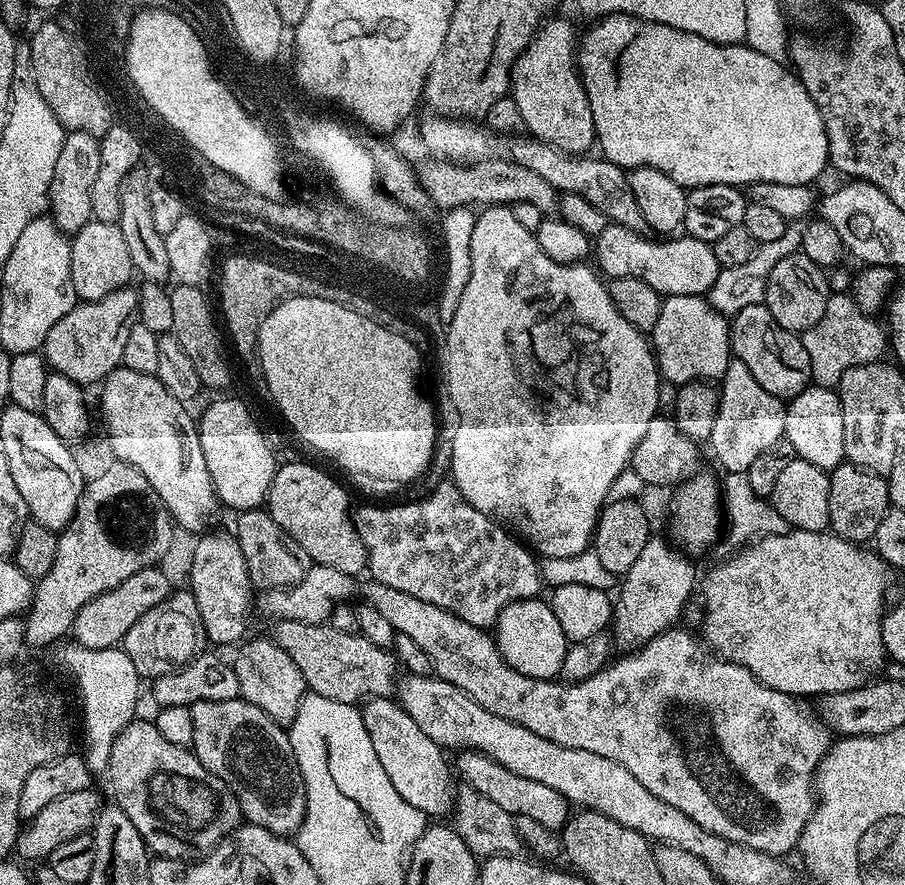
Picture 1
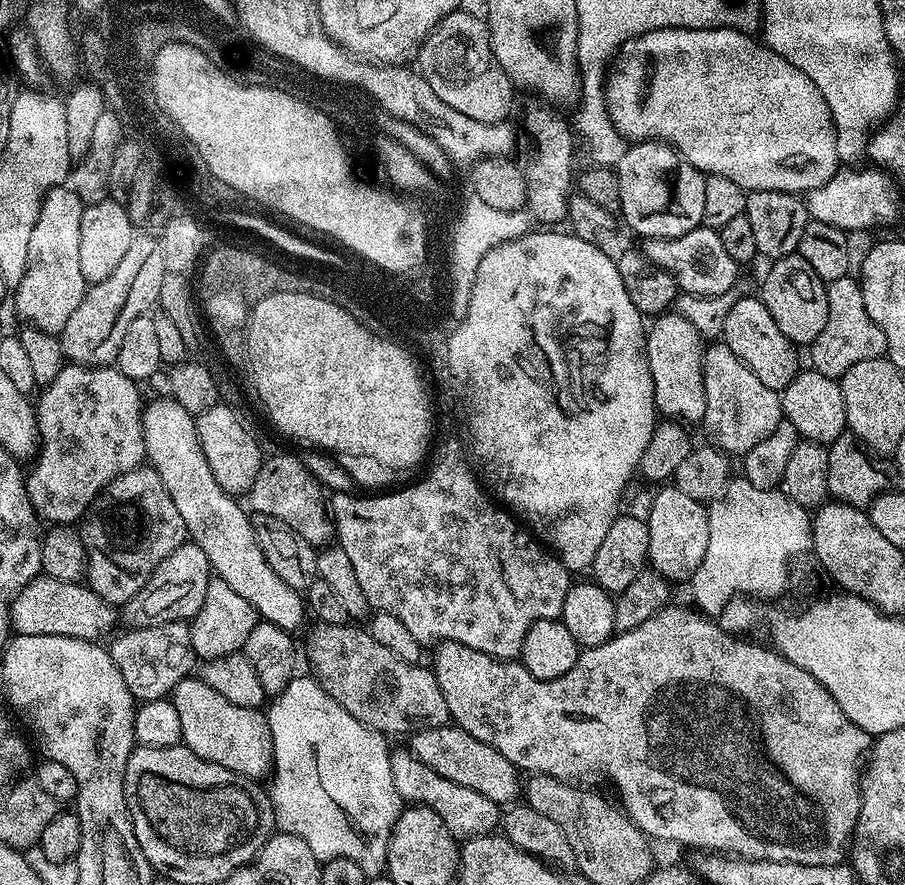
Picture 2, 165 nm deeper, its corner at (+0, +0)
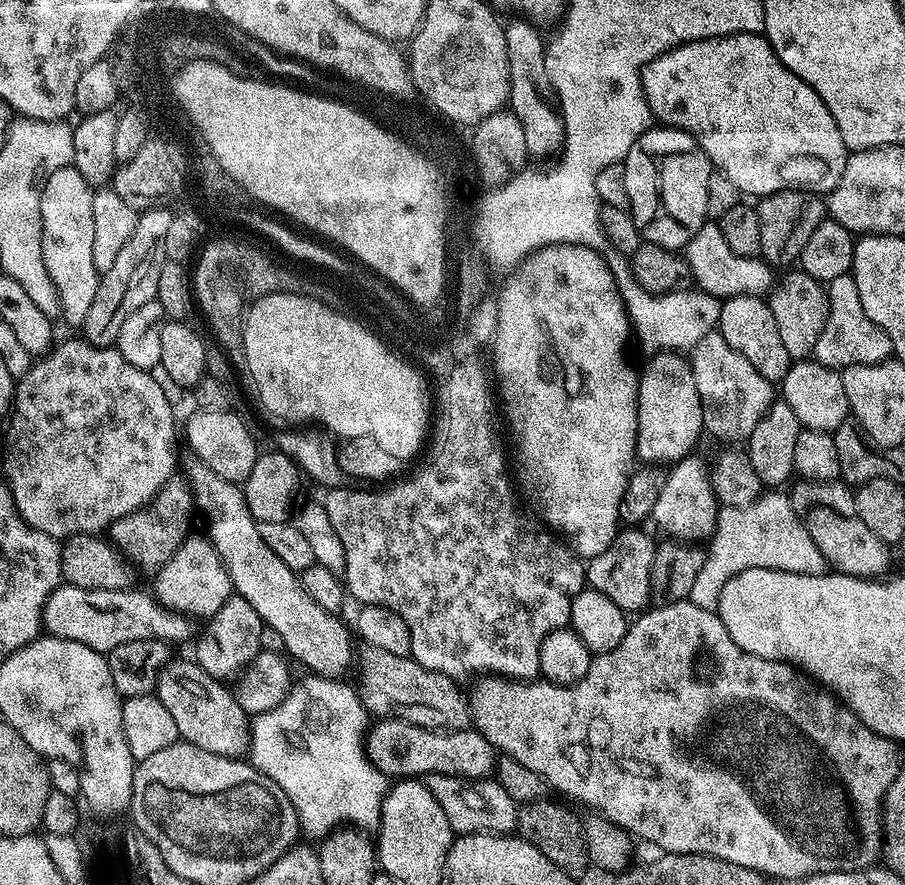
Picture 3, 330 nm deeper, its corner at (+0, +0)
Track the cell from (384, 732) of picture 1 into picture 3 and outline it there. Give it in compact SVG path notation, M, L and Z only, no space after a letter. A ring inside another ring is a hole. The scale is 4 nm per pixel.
M431 772L429 776L423 777L422 782L430 790L430 794L434 794L438 806L442 806L442 814L446 814L446 822L450 822L453 833L512 834L517 831L517 802L510 798L510 794L506 794L506 790L502 790L502 786L494 778L469 780L465 784L459 776Z

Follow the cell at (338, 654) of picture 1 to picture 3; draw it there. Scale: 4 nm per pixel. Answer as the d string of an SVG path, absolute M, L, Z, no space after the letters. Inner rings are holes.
M365 647L364 685L358 691L364 708L376 718L405 720L414 726L442 732L463 732L470 724L470 700L459 683L446 674L426 670L411 656Z

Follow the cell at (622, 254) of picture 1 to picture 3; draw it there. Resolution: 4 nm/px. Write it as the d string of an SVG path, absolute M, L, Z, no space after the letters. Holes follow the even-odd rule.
M705 222L690 238L690 242L683 249L682 255L688 261L692 270L694 284L699 291L709 292L717 298L729 296L758 296L767 297L773 291L772 275L774 269L767 260L760 256L743 256L734 254L726 238L722 238L722 230L719 223Z

